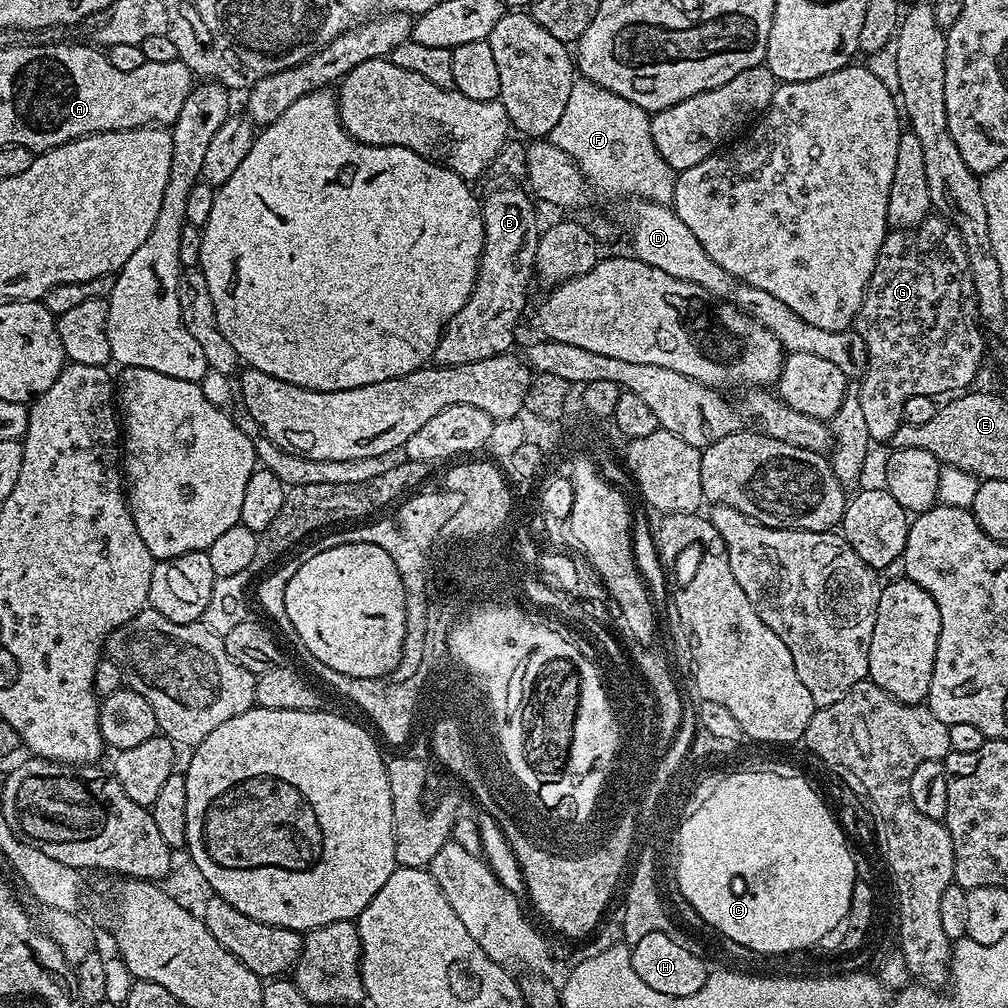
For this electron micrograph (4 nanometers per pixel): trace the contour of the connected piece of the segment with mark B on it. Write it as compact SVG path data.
M523 187L496 188L488 197L483 197L480 213L484 219L484 247L480 249L480 265L476 275L476 285L472 287L470 298L454 318L444 327L438 338L431 363L438 368L466 366L466 362L482 362L482 358L494 358L513 351L512 343L516 340L516 327L524 316L524 307L528 304L528 287L532 276L537 275L536 255L542 231L542 223L536 217L537 205L533 197Z

